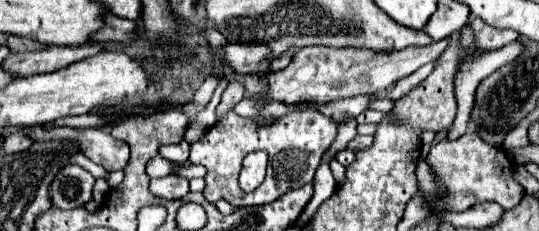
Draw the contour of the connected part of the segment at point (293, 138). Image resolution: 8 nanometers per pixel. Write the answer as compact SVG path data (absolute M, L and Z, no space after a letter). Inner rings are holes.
M318 110L290 112L290 114L286 114L286 118L280 118L272 126L258 126L250 118L240 118L234 112L228 112L200 140L190 144L188 160L206 166L208 174L204 178L206 188L202 194L212 204L218 200L228 200L236 208L258 206L258 204L274 202L288 190L310 184L316 168L320 166L322 156L336 140L336 134L338 134L336 122L332 118L320 114ZM254 150L268 152L268 176L266 176L266 182L260 188L256 188L254 192L240 192L240 184L238 184L240 164L242 164L244 156Z

